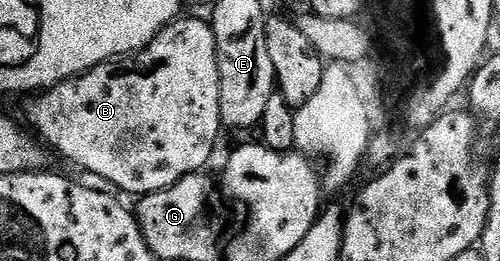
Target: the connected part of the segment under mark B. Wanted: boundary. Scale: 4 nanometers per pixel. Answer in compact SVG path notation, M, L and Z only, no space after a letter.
M185 17L172 21L146 49L130 57L109 61L106 65L101 65L89 73L83 73L80 77L70 77L68 81L63 81L46 90L42 95L36 96L32 100L36 101L31 105L31 125L39 132L38 140L48 150L49 148L56 149L65 160L72 161L77 168L84 169L85 172L92 173L93 176L100 177L101 180L108 181L111 185L116 185L123 193L135 193L134 195L156 193L173 187L183 177L198 174L202 170L199 168L210 159L211 152L214 151L215 144L219 141L219 133L221 134L221 83L219 82L215 32L206 20L198 21L195 17Z

